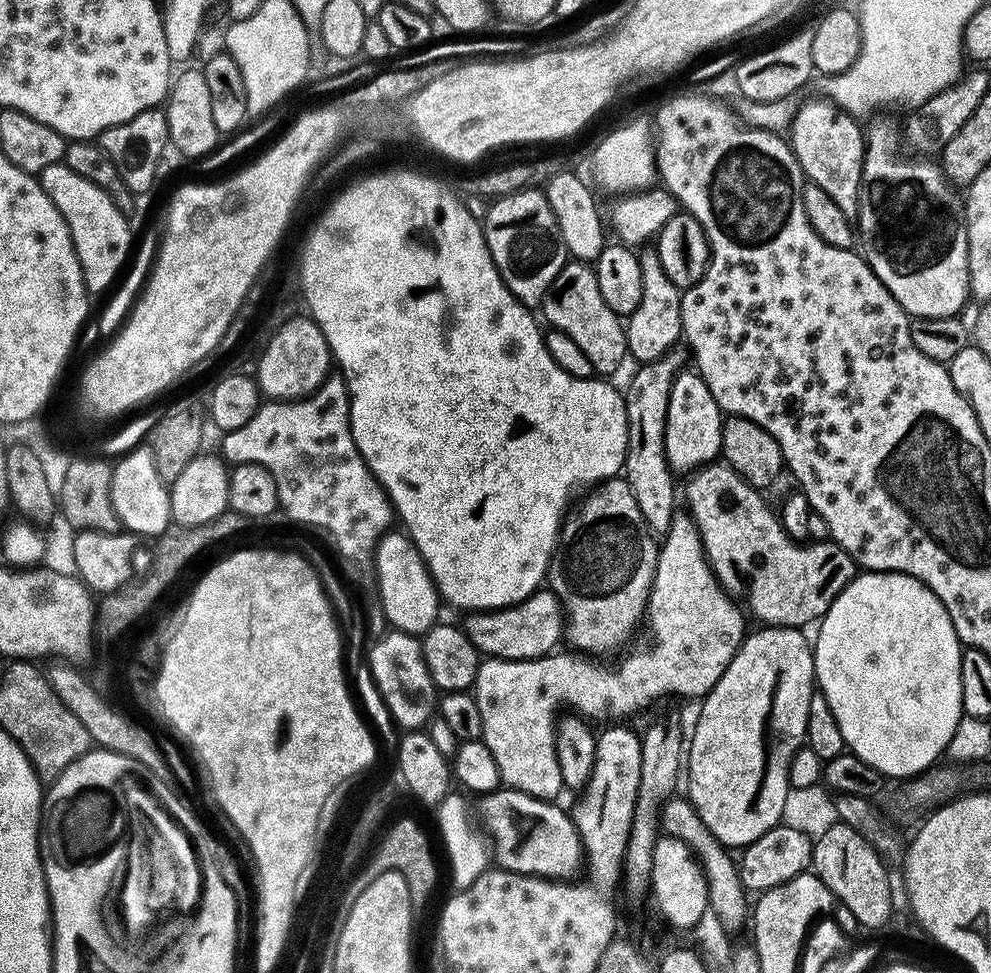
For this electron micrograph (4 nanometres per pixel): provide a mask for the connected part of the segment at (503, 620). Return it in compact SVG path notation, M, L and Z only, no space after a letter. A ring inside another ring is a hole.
M537 590L531 596L526 597L521 604L511 604L509 608L493 608L490 612L473 612L467 617L468 621L463 622L462 628L467 633L470 642L476 647L477 651L488 658L495 658L498 660L537 660L543 656L549 655L557 651L559 640L563 641L566 636L566 617L564 608L560 605L560 600L551 590Z

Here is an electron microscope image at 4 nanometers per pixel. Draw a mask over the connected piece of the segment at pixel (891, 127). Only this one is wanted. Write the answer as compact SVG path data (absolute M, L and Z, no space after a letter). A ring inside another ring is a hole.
M880 120L867 129L860 183L859 247L872 273L894 294L909 317L959 317L964 303L970 300L964 200L935 159L903 160L897 148L900 142L898 124L896 128L892 120Z

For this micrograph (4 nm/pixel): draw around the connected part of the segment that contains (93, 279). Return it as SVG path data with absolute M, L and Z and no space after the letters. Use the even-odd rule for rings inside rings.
M66 163L46 166L46 170L38 173L38 179L50 202L58 206L58 214L62 214L70 230L70 238L74 242L74 250L82 270L84 287L92 294L106 291L112 283L117 283L116 275L125 271L124 263L129 263L134 252L132 228L128 225L129 217L122 210L118 210L118 206L114 206L110 194L106 194L102 186L94 186L90 178L82 178L82 174L70 170Z

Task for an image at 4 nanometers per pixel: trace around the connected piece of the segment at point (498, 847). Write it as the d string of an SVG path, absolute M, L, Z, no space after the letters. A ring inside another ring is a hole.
M507 786L481 795L479 800L478 816L490 837L491 855L503 871L565 882L579 877L579 872L581 875L586 860L584 843L580 841L575 819L565 809L564 813L559 803L539 800Z

